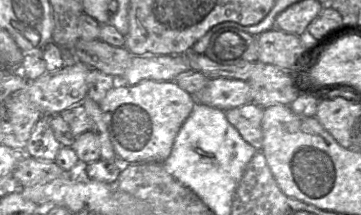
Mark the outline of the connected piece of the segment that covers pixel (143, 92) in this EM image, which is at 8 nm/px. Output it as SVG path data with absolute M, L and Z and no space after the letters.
M144 80L136 85L118 83L100 103L112 146L118 160L124 164L163 163L169 157L175 138L195 105L194 97L181 89L175 81L154 80Z

